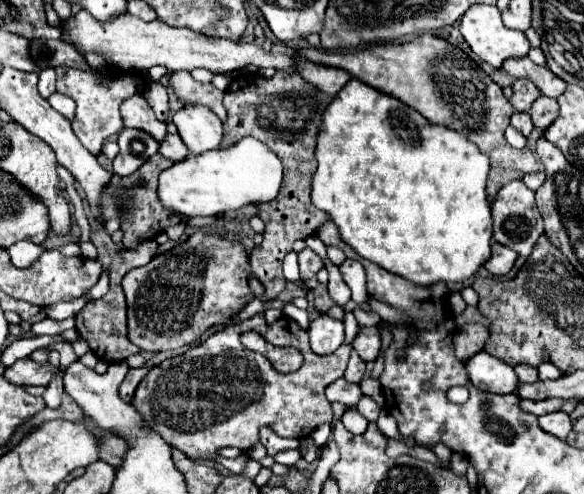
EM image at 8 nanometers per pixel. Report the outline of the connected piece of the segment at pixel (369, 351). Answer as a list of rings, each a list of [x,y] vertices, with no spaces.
[[[360,327],[360,333],[354,337],[352,347],[362,357],[364,363],[376,361],[380,355],[380,331],[378,331],[378,327]]]

